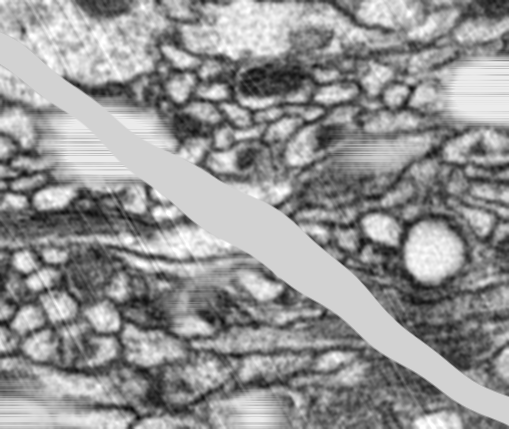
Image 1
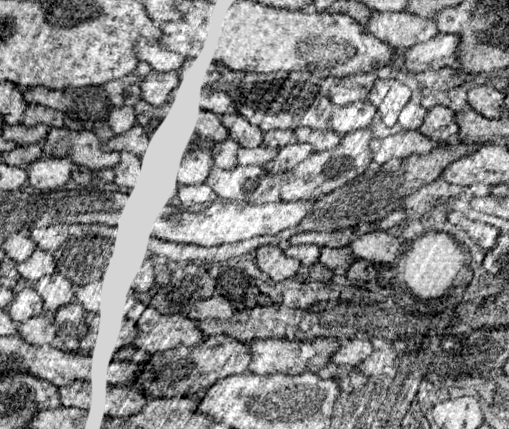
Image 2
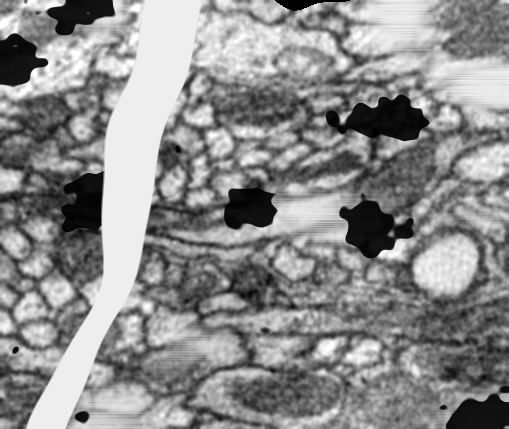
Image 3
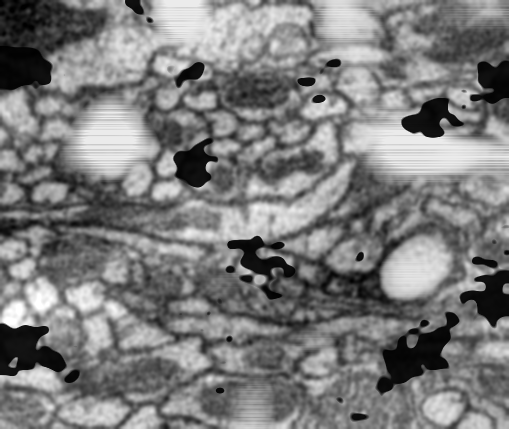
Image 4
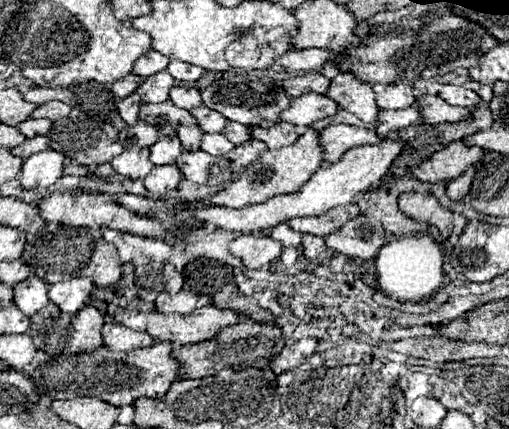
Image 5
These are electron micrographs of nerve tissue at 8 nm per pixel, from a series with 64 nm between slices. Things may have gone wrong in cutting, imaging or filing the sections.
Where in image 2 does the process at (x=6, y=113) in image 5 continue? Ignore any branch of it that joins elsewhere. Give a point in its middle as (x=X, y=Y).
(x=5, y=99)

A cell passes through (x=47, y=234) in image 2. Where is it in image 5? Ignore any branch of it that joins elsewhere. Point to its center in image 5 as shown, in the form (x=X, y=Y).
(x=13, y=213)

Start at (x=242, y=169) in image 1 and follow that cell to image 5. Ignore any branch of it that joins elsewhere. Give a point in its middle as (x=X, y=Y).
(x=198, y=166)

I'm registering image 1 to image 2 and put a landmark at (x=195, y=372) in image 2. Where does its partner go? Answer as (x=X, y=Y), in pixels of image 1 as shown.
(x=181, y=389)

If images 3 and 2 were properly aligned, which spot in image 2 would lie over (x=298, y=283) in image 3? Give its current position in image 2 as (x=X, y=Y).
(x=276, y=283)

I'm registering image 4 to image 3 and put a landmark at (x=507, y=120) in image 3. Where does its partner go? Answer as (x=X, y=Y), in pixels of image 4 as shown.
(x=482, y=118)

